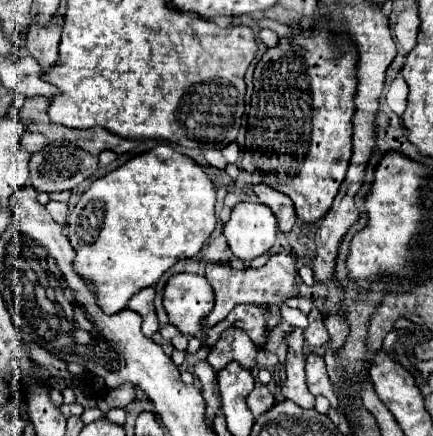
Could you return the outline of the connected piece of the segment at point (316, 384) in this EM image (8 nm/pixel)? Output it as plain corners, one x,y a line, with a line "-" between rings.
311,352
307,356
307,366
305,366
305,374
307,374
307,386
309,386
309,392
313,396
325,396
329,400
329,404
333,408
337,408
337,396
331,388
331,382
329,382
329,374
325,370
325,362
323,362
323,356

